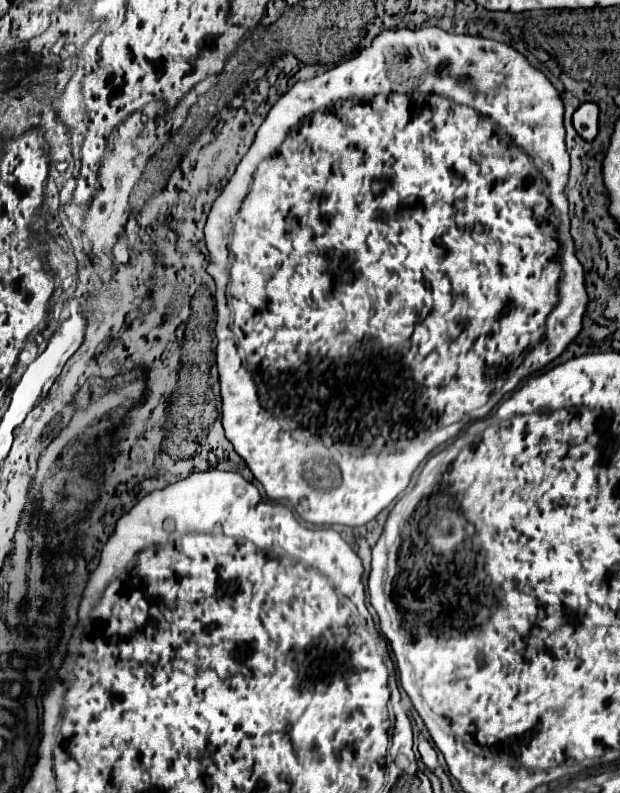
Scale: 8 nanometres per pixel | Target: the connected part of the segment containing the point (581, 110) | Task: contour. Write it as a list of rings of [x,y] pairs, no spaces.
[[[583,102],[573,114],[575,130],[589,142],[597,136],[597,120],[599,120],[599,108],[597,104],[591,102]]]

